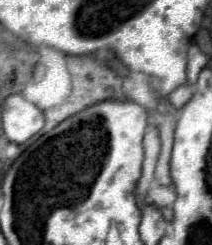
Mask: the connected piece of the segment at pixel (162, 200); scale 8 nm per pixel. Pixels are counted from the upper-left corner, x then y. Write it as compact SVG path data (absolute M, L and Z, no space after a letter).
M155 186L155 188L151 188L147 192L145 202L151 202L151 204L163 208L163 206L171 206L175 202L175 196L177 194L175 194L175 190L171 186Z

